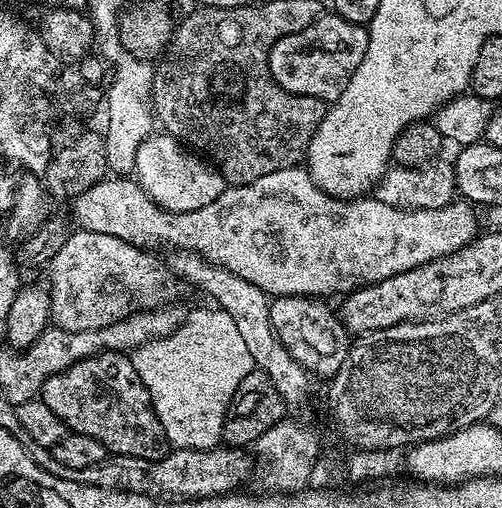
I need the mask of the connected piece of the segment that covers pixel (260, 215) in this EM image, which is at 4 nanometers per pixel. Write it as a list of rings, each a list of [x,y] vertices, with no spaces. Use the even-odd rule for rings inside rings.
[[[302,165],[289,167],[288,169],[280,169],[276,173],[268,173],[268,177],[260,177],[248,185],[240,185],[239,187],[227,186],[226,191],[220,193],[220,197],[216,197],[216,201],[211,201],[208,205],[204,205],[204,209],[192,209],[191,211],[169,211],[168,209],[164,209],[160,205],[156,205],[156,201],[152,201],[152,197],[148,197],[148,193],[142,186],[130,177],[107,177],[102,179],[96,185],[92,185],[92,189],[88,189],[84,193],[77,195],[72,201],[72,207],[74,207],[75,219],[73,219],[73,222],[83,231],[108,233],[112,237],[120,237],[124,241],[135,243],[137,247],[143,249],[153,248],[155,246],[153,243],[163,243],[164,246],[170,247],[169,249],[191,251],[200,257],[204,257],[212,265],[228,269],[228,273],[236,273],[236,277],[244,277],[244,281],[252,281],[252,285],[256,285],[256,289],[265,291],[267,296],[270,297],[277,297],[279,295],[330,297],[326,295],[334,295],[337,291],[349,293],[366,284],[384,281],[396,273],[404,273],[408,269],[416,269],[420,265],[431,263],[440,257],[456,253],[460,249],[464,249],[464,245],[468,245],[471,241],[477,239],[480,234],[480,228],[478,228],[480,215],[474,212],[477,211],[475,204],[461,197],[455,198],[454,202],[444,205],[440,209],[416,209],[415,211],[405,211],[399,207],[384,205],[384,201],[373,197],[337,199],[321,191],[312,181],[309,171]]]

